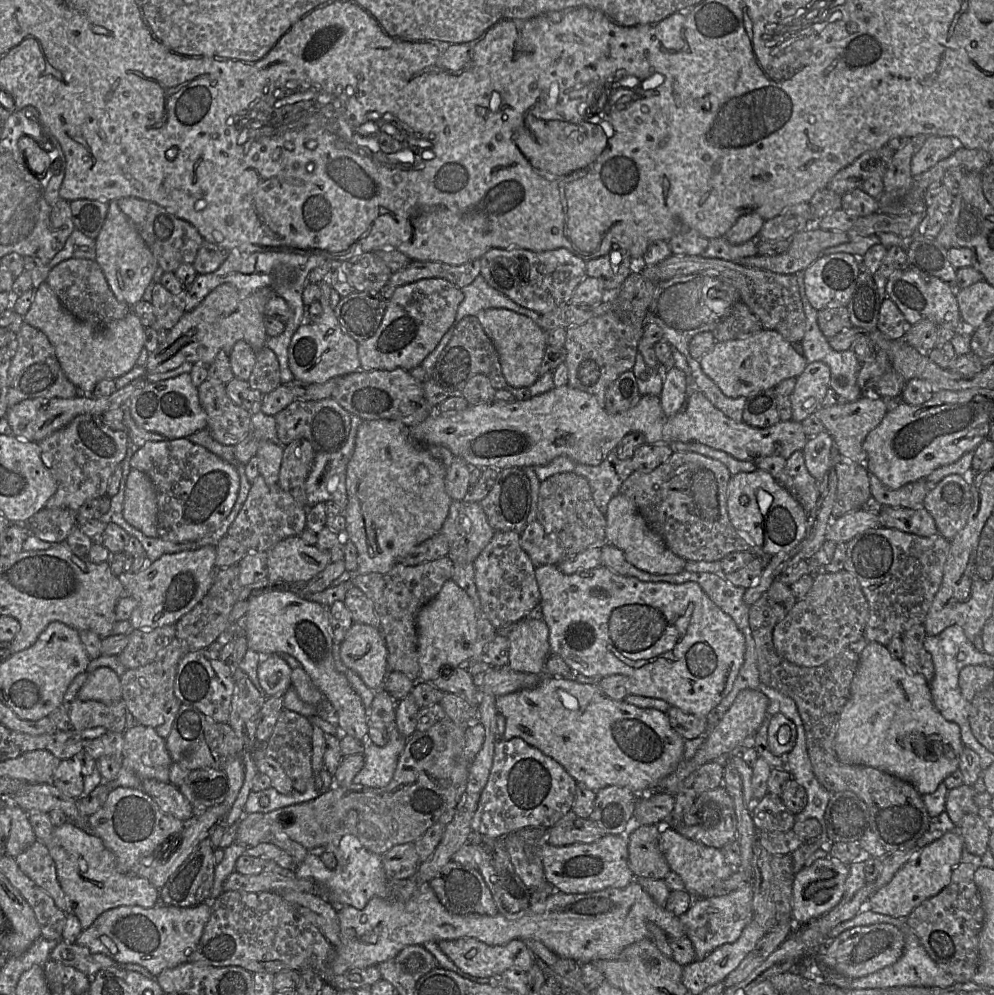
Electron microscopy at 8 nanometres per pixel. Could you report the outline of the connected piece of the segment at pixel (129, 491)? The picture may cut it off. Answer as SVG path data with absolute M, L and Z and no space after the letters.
M131 469L124 491L123 517L145 536L157 538L157 495L147 474Z

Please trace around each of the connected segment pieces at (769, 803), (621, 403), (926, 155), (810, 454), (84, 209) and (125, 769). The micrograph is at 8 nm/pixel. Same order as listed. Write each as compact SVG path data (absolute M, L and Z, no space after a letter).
M767 794L751 811L758 832L786 832L795 824L795 815L783 804L781 797Z
M626 371L608 385L604 408L611 415L622 413L636 406L641 397L634 373Z
M928 136L921 149L912 157L912 176L926 172L939 161L952 155L959 146L959 141L954 137Z
M823 431L814 437L809 437L802 449L809 473L819 482L831 467L832 445L832 437L827 431Z
M78 199L69 203L75 228L95 240L104 224L108 202Z
M126 710L126 730L123 733L123 759L117 778L107 783L110 789L116 787L140 789L145 779L155 779L163 783L169 783L169 771L173 764L166 747L166 741L160 737L155 728L139 724Z

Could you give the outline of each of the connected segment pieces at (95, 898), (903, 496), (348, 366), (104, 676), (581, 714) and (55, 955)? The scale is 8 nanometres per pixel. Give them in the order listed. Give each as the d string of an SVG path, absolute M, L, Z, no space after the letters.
M72 822L54 827L51 841L46 847L55 863L60 887L69 903L69 913L78 918L83 930L88 929L98 916L109 909L120 906L153 908L160 904L159 889L146 878L119 872L115 855L88 829L80 828Z
M869 474L871 496L884 507L924 508L923 502L933 485L919 479L898 489L890 489L875 475Z
M328 280L320 284L322 313L317 320L304 321L292 336L288 348L289 368L296 380L324 383L331 378L346 376L360 370L358 342L341 327L330 305L333 289Z
M97 668L87 675L87 680L77 696L81 701L93 700L106 705L120 702L122 698L120 677L110 668Z
M544 674L541 682L534 688L496 696L495 706L506 721L503 739L523 739L557 761L578 784L585 785L593 792L606 786L620 786L636 795L650 793L684 759L685 739L673 730L665 712L611 699L601 691L598 684Z
M60 940L50 953L50 960L70 966L84 973L89 978L102 969L115 967L124 969L120 963L110 959L104 954L94 954L88 948L75 943L69 944Z

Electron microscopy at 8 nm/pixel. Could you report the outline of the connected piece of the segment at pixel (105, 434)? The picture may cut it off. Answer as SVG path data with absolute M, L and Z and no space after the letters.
M81 414L38 444L43 453L50 453L53 457L49 471L57 483L57 490L45 508L62 507L78 511L86 501L106 495L111 475L126 456L128 433L108 427L102 421L102 415Z

